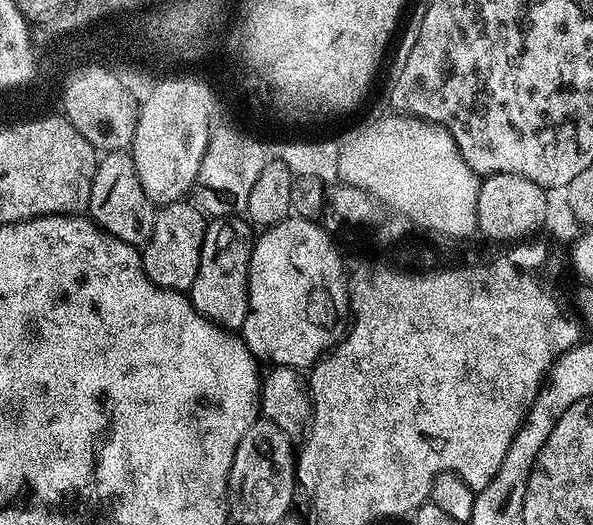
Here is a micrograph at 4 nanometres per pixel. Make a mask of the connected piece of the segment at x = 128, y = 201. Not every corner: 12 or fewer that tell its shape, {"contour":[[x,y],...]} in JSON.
{"contour":[[131,151],[97,159],[86,209],[93,224],[143,246],[157,205]]}

